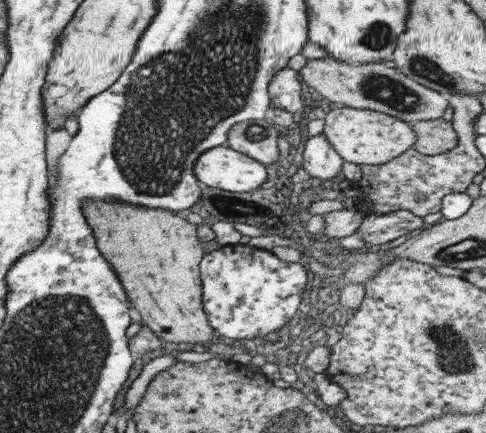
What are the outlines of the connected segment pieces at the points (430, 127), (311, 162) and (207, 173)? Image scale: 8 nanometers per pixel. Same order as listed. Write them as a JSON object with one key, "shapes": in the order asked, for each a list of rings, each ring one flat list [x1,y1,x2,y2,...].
{"shapes":[[[442,119,418,121,412,124,417,134,415,145,418,152,428,156,452,150,458,142,457,132,450,121]],[[324,133,308,138,303,159,306,172,324,183,336,178,342,172,344,164,343,158,332,148]],[[227,145,204,151,196,159,193,173,203,186,230,192,252,192,268,178,264,164]]]}

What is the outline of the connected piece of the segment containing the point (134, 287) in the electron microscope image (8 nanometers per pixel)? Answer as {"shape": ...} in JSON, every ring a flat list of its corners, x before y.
{"shape":[[114,199,87,200,81,204,81,209,92,229,98,250,117,273,132,308,151,332,154,332,162,343,190,343,193,349,199,350,208,345,215,332,208,323,201,302,199,264,206,253,200,245,200,239,196,237,198,224,194,225,166,209,139,207]]}

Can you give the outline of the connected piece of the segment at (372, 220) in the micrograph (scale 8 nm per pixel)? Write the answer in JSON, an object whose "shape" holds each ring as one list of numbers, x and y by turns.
{"shape":[[407,210,390,211,386,214,363,216,357,234,370,246,377,247,422,226,424,226,423,217]]}

